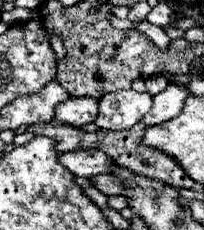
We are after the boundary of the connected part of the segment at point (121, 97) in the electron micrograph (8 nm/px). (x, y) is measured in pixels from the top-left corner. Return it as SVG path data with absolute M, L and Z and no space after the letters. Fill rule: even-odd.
M117 90L109 92L99 100L99 116L95 120L97 128L105 130L129 130L135 126L153 106L149 92Z

